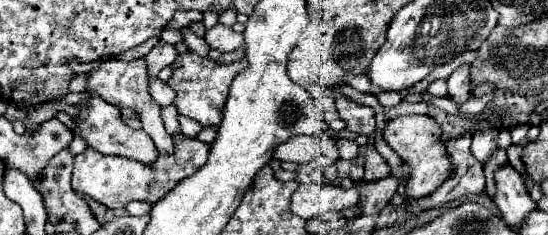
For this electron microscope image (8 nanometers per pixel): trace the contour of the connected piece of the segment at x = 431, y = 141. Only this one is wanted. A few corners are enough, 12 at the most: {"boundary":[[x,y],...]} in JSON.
{"boundary":[[405,114],[383,140],[411,170],[409,198],[429,196],[451,174],[439,124]]}

